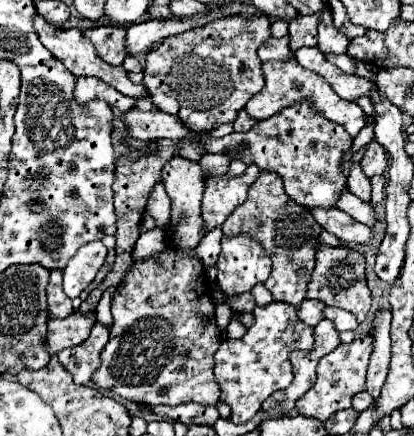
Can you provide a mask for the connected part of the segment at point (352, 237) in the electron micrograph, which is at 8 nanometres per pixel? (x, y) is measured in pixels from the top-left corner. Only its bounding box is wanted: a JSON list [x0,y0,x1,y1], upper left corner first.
[311,208,371,244]

